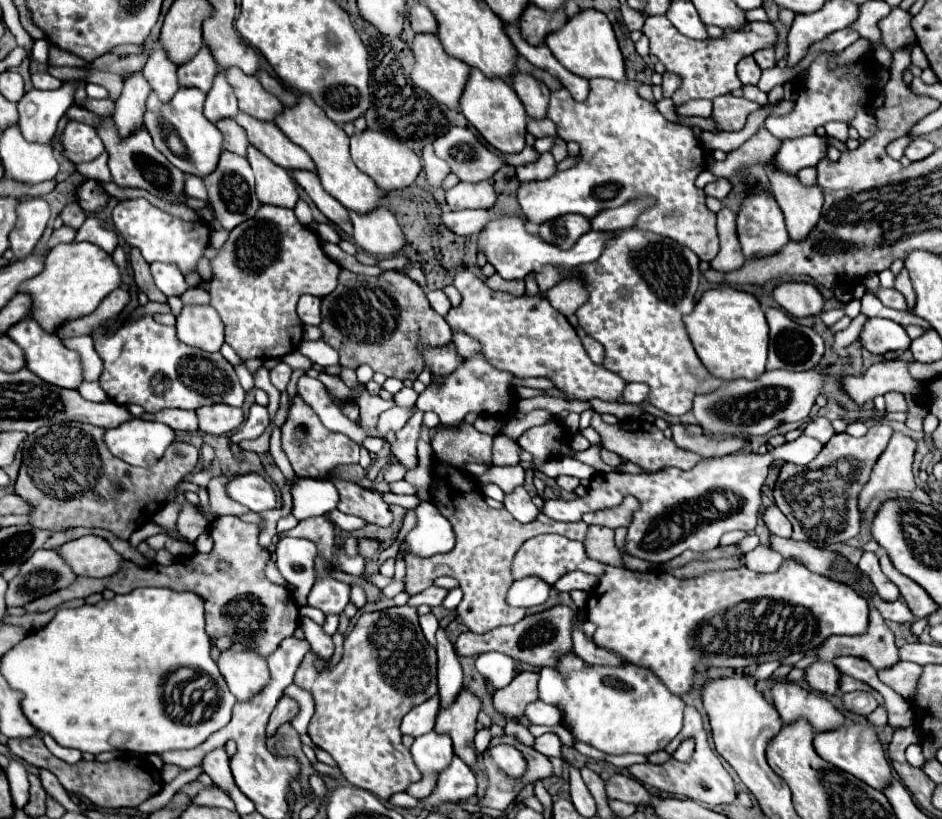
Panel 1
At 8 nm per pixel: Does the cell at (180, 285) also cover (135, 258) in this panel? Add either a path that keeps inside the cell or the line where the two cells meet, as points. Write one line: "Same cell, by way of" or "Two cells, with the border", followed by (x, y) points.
Two cells, with the border (149, 263), (150, 270), (153, 276), (153, 281), (156, 283), (156, 286), (167, 297)

